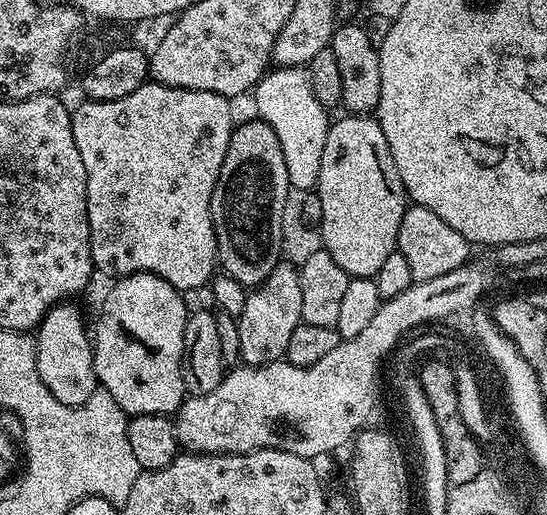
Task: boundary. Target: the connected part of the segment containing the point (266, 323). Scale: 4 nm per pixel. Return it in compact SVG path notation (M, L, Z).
M281 263L270 271L270 275L261 285L255 286L246 299L246 307L242 307L238 318L240 326L240 356L245 365L269 365L284 357L286 347L290 343L290 335L294 335L294 327L301 325L302 315L302 283L300 270L295 264Z

